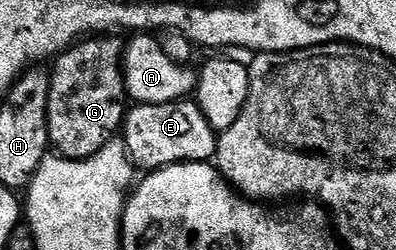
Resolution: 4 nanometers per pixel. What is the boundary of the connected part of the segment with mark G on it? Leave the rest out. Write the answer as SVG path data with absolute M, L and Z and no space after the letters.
M87 36L53 59L54 70L49 71L48 128L50 145L63 158L96 156L96 152L100 152L104 144L115 141L123 129L128 113L128 95L124 69L124 42L118 38L121 37Z

